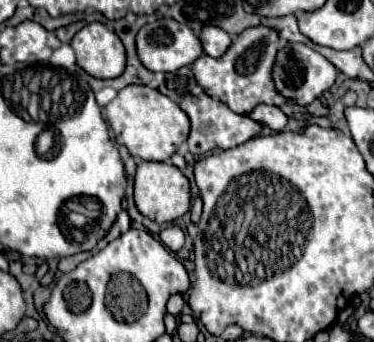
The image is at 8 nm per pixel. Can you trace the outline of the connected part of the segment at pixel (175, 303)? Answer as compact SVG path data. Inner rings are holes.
M175 294L170 297L167 302L167 312L177 317L181 314L181 311L186 304L183 295Z

